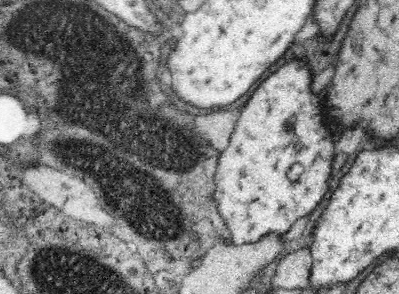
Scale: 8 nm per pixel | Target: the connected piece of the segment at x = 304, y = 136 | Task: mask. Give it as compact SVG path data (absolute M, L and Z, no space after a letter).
M300 59L300 61L290 61L286 65L282 65L276 73L272 73L266 81L262 81L262 85L252 93L252 97L248 99L240 119L238 119L238 125L230 137L230 145L220 153L220 159L218 159L218 171L216 171L216 201L220 203L218 211L220 215L224 217L224 223L226 227L230 229L230 239L232 239L232 245L240 245L240 243L252 243L252 241L258 241L262 235L270 233L270 231L276 231L276 233L288 233L290 227L302 219L302 217L308 217L312 215L312 211L320 205L320 201L324 199L324 193L328 191L328 177L330 177L330 171L332 171L332 159L334 159L334 123L330 123L332 119L326 115L326 109L322 109L316 101L324 101L322 93L312 93L312 71L310 71L310 63L306 59Z

